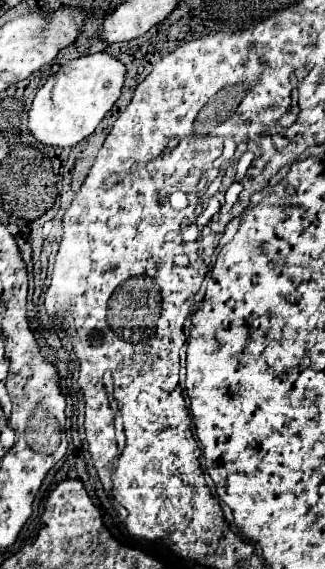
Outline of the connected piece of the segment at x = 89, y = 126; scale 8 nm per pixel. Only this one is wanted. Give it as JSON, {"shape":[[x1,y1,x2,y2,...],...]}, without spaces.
{"shape":[[94,53,80,59,72,59,62,65,40,87,28,113,28,125,32,135,52,147,72,147,84,137,92,135,104,115,118,101,126,79,126,67,108,53]]}

